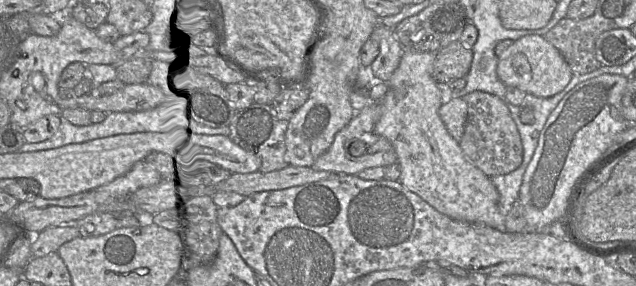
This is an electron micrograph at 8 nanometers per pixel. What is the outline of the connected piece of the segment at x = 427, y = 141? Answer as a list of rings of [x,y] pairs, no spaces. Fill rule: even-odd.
[[[405,51],[399,66],[388,80],[388,90],[380,101],[382,115],[374,127],[376,134],[390,141],[400,165],[399,182],[420,196],[433,208],[448,217],[470,223],[482,223],[505,231],[506,210],[502,208],[499,193],[491,178],[474,166],[463,154],[459,142],[447,131],[439,116],[441,92],[432,77],[435,52]]]

